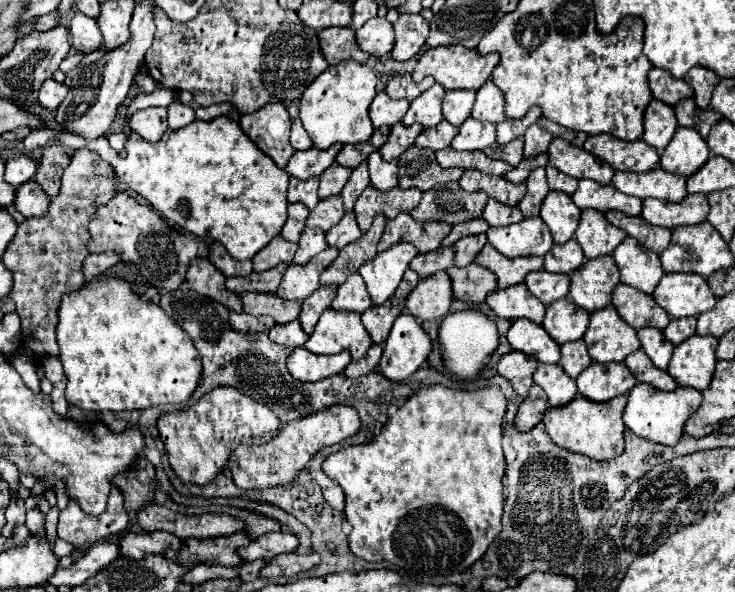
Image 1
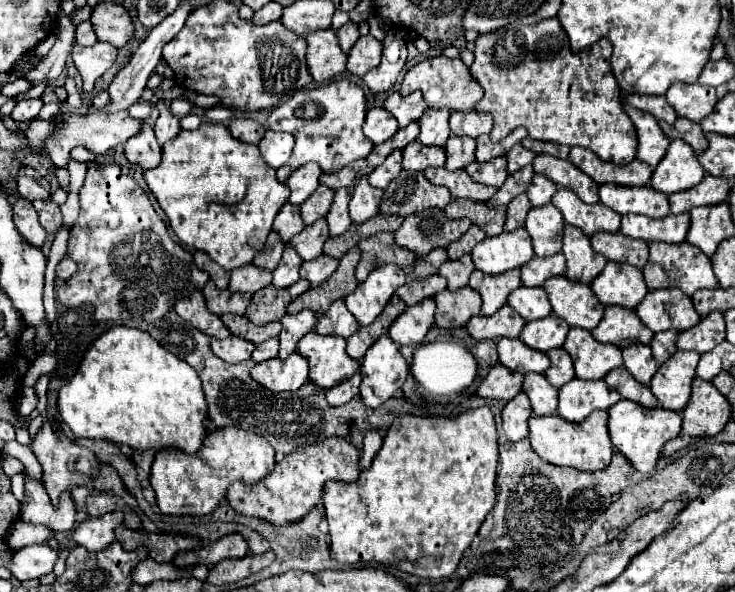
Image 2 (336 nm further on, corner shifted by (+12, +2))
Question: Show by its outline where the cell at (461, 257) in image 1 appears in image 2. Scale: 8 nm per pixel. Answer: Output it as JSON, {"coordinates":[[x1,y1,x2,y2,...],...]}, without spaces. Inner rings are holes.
{"coordinates":[[470,255,460,257,460,261,446,261,440,267,440,275,448,281,448,289,452,289,452,291,466,287,472,271,474,271,474,263,472,263]]}

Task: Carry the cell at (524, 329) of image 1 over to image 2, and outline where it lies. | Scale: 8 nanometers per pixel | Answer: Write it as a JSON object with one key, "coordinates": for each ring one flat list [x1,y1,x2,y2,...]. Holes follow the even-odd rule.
{"coordinates":[[500,339,498,341,500,363,522,375,526,373,544,373,550,365,548,355,536,349,526,347,520,339]]}

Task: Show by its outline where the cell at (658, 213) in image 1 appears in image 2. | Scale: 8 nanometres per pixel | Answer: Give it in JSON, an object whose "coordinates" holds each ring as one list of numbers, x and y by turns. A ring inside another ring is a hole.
{"coordinates":[[668,215,660,221,652,221,650,217,622,217,620,231,626,237,642,239,646,243,664,241,664,243,682,243,686,239,690,227,690,215]]}

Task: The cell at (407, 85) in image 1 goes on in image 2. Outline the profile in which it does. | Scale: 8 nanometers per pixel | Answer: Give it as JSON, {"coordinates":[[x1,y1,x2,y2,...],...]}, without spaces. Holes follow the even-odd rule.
{"coordinates":[[390,93,384,101,384,109,392,113,398,119,400,129,404,129,408,127,408,123,418,121,420,115,428,109,428,105,424,105,422,93,410,93,408,97,402,97,400,93]]}

